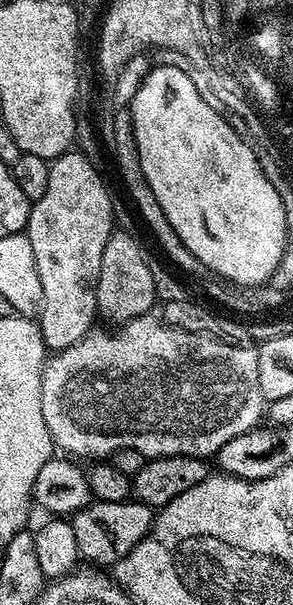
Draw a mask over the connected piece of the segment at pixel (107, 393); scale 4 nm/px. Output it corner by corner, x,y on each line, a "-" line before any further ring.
152,315
125,321
113,328
116,329
113,333
99,329
87,333
78,343
53,352
45,360
42,419
46,419
46,427
57,450
76,459
108,459
119,449
137,449
148,459
170,455
208,459
230,439
261,424
266,402
258,387
255,348
222,342
205,333
187,333
152,318

